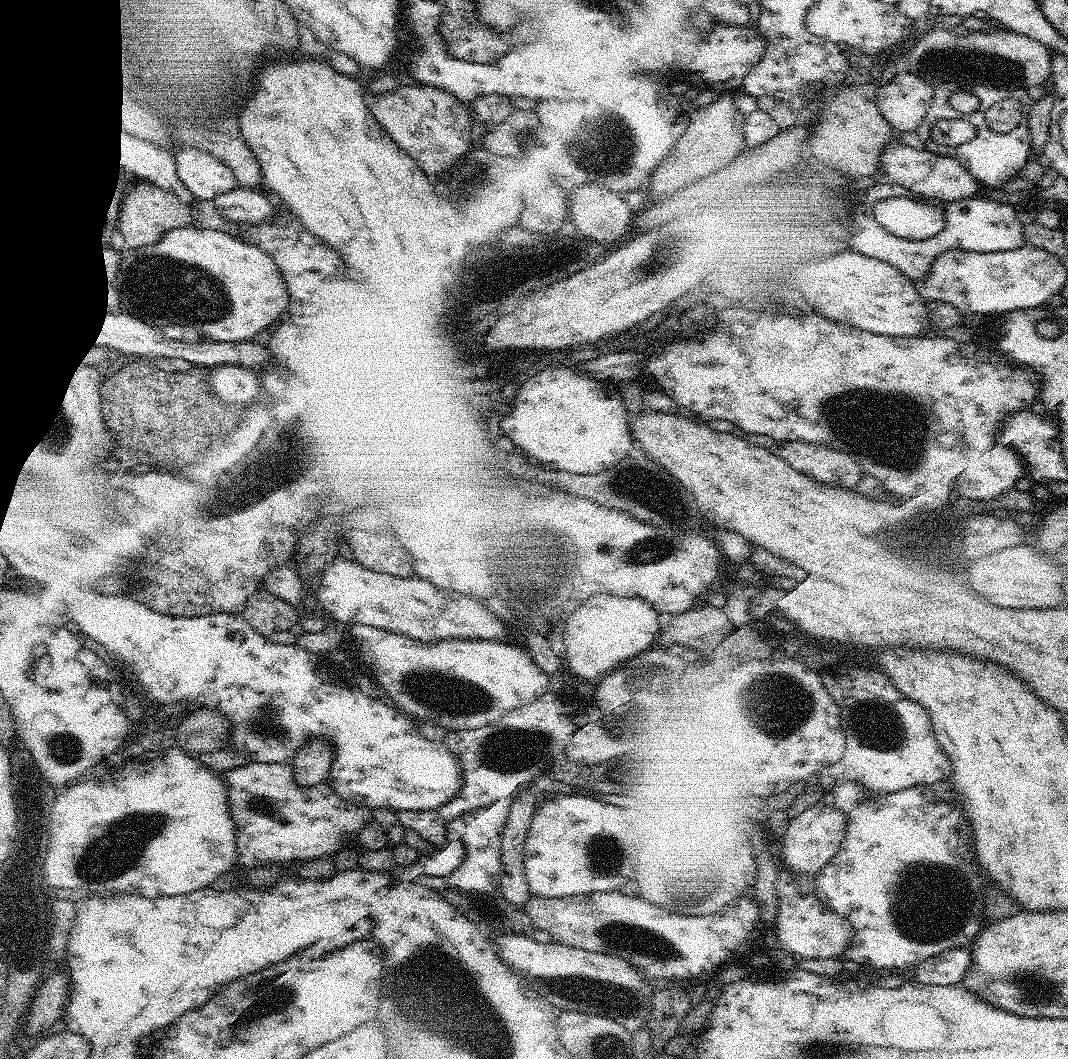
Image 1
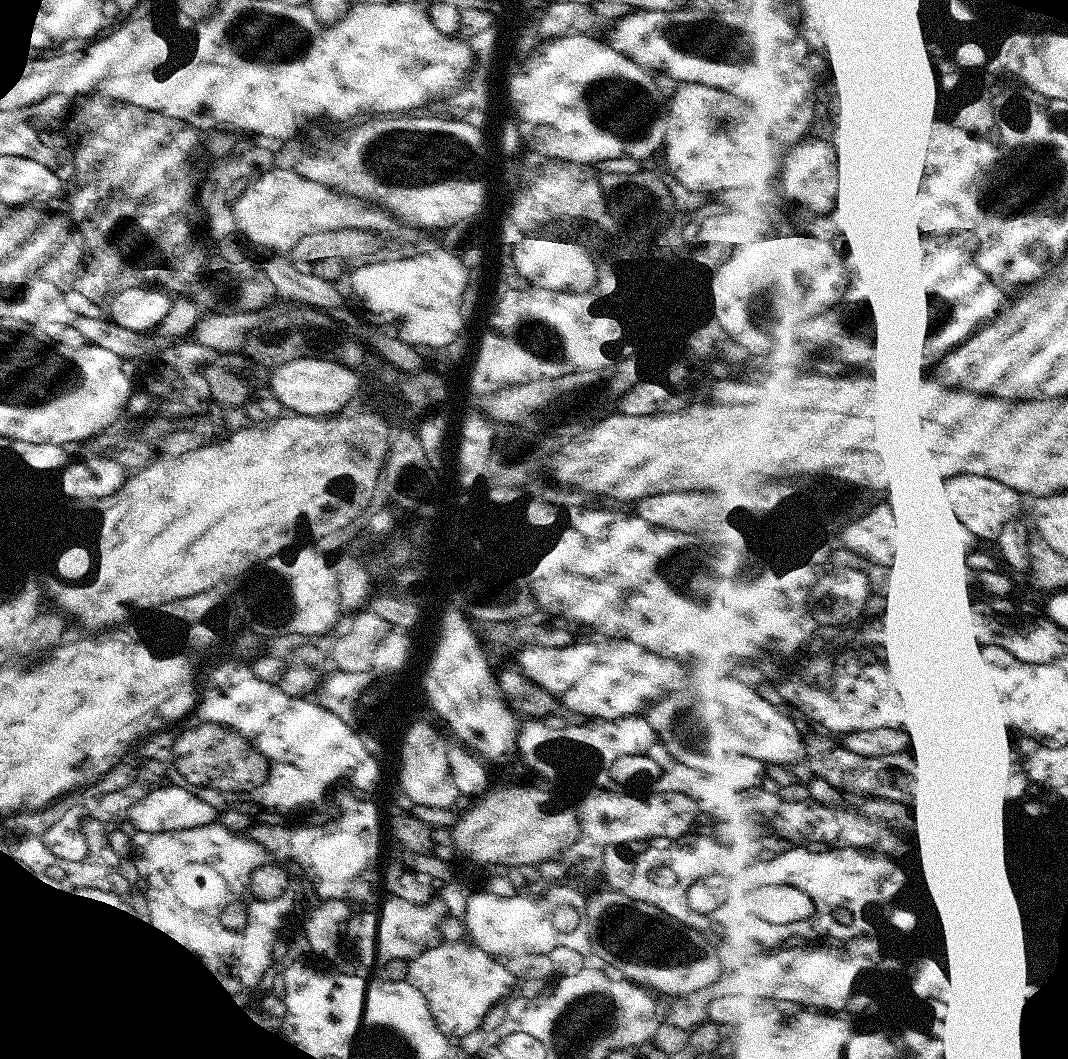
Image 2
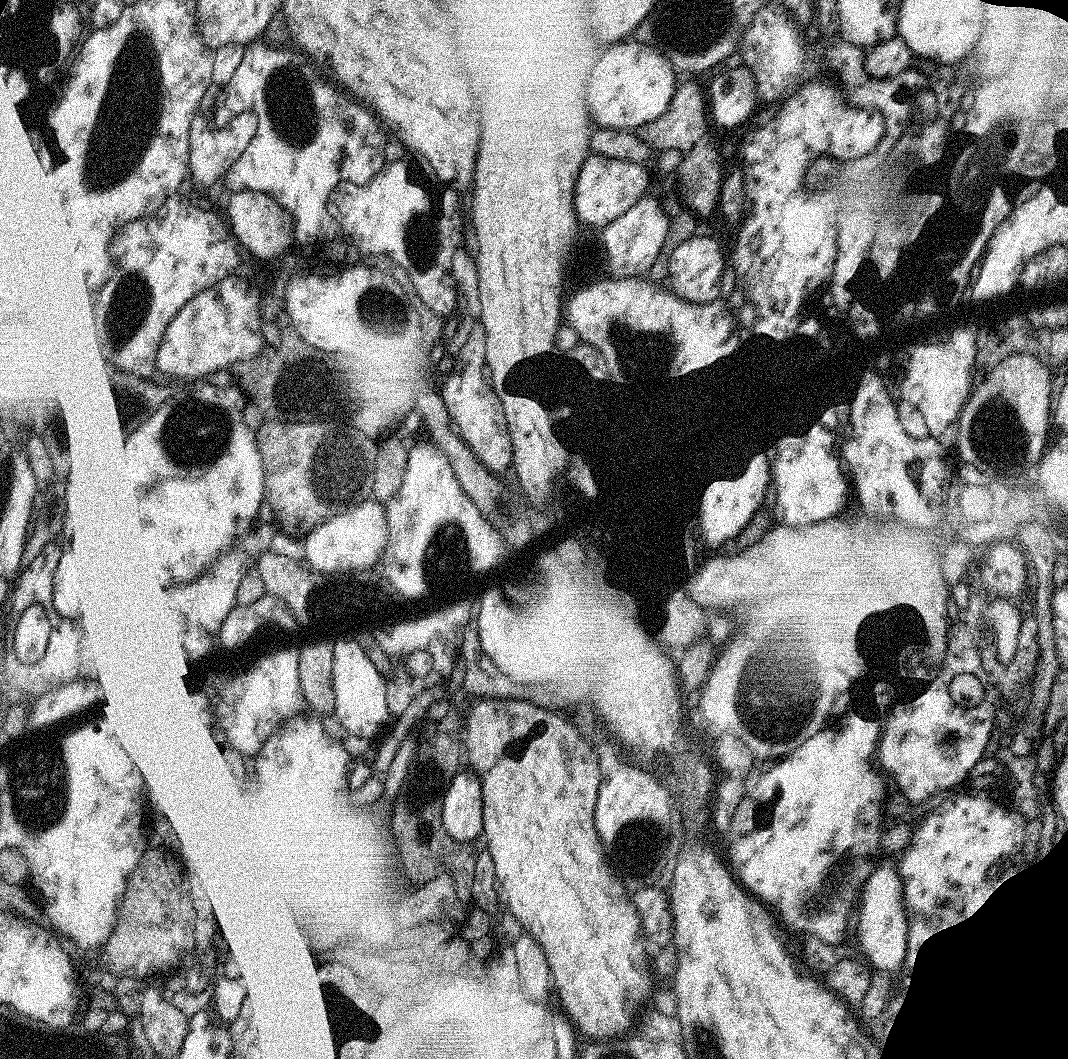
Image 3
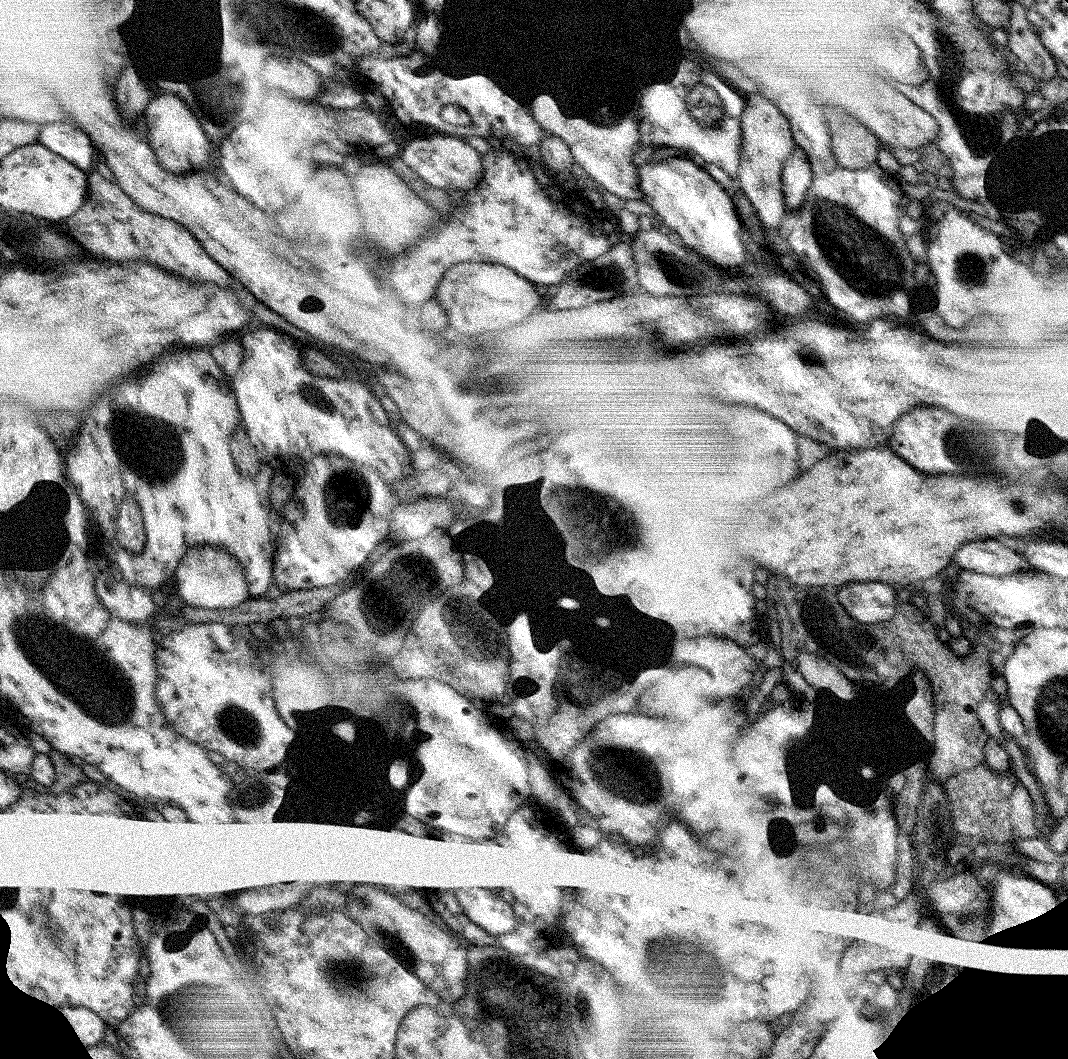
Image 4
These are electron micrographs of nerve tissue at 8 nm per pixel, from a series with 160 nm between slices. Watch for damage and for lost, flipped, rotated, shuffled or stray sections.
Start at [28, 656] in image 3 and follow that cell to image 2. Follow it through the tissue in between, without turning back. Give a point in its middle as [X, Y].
[262, 65]

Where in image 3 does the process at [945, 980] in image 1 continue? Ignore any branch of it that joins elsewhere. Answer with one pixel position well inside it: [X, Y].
[227, 60]

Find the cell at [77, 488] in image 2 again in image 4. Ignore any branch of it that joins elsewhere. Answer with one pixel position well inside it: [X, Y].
[992, 557]

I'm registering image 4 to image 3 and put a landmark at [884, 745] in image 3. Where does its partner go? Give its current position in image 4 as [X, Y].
[961, 199]

